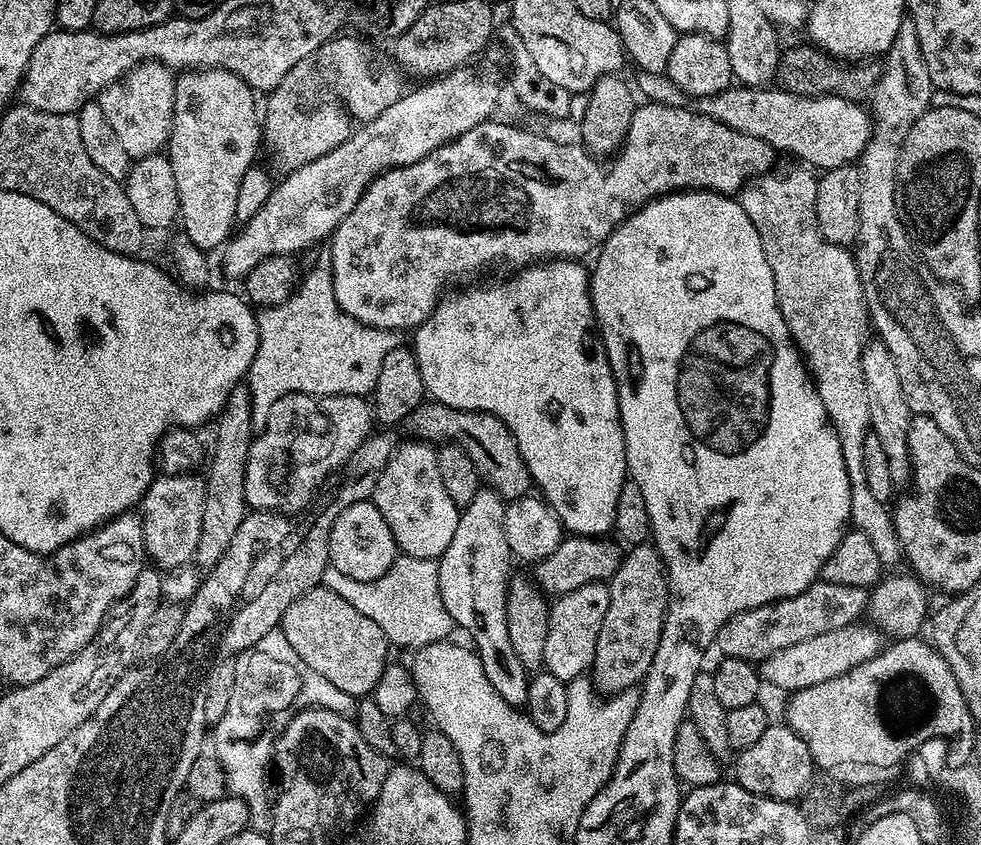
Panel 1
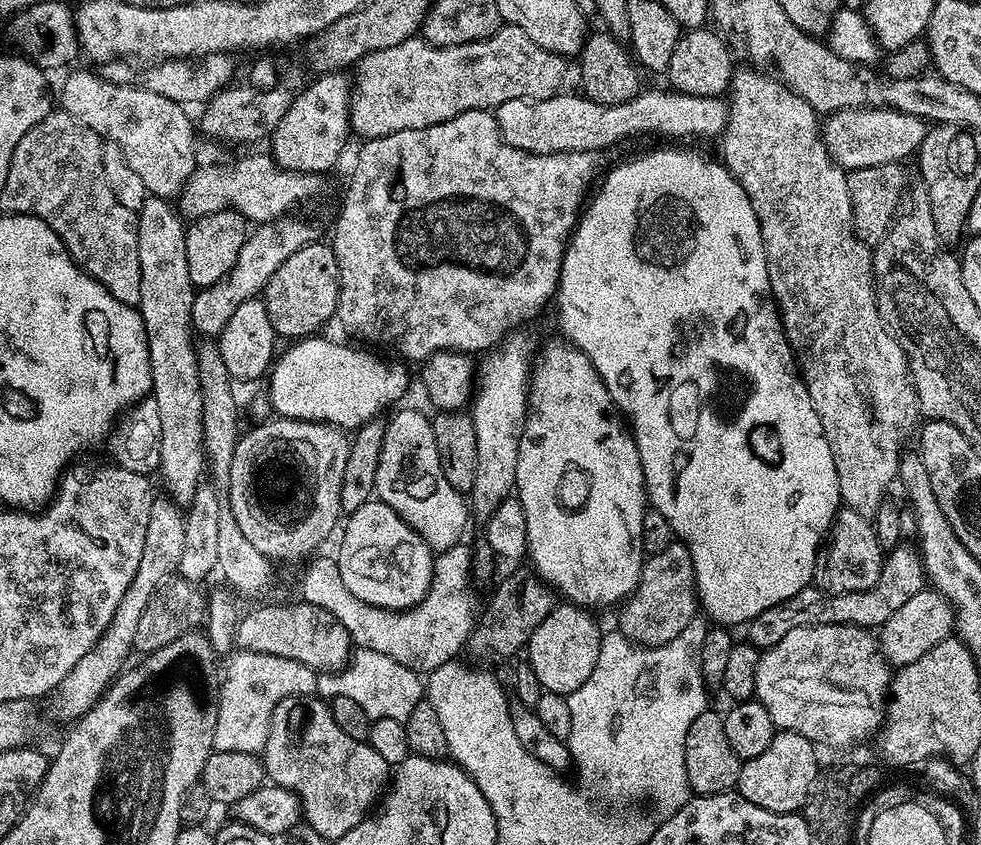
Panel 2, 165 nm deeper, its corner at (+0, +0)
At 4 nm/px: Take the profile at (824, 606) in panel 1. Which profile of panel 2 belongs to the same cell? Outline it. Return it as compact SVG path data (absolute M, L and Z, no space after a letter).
M892 552L885 557L878 582L866 591L829 594L819 587L809 586L789 600L775 604L773 608L762 609L756 617L747 621L747 643L761 650L769 648L777 644L792 628L799 628L802 624L856 624L860 627L878 628L894 610L905 604L907 598L912 598L926 584L924 566L919 555L914 552L898 553Z

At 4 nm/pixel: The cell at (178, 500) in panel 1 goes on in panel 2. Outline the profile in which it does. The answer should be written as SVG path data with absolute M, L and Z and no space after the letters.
M149 194L136 213L138 222L138 266L142 266L140 283L140 303L138 311L144 320L144 329L148 339L150 354L150 374L152 391L150 396L157 400L159 417L162 418L161 462L158 476L164 479L168 487L167 495L179 506L192 503L198 486L206 476L206 459L203 440L202 386L199 385L198 362L196 361L197 345L192 342L192 303L197 294L190 282L190 265L186 263L185 221L179 211L169 201L160 196Z

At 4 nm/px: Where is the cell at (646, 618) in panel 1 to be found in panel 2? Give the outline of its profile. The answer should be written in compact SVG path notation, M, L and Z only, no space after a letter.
M671 543L645 559L636 589L619 605L619 631L633 645L653 648L670 642L689 622L697 619L698 597L690 550L682 543Z

